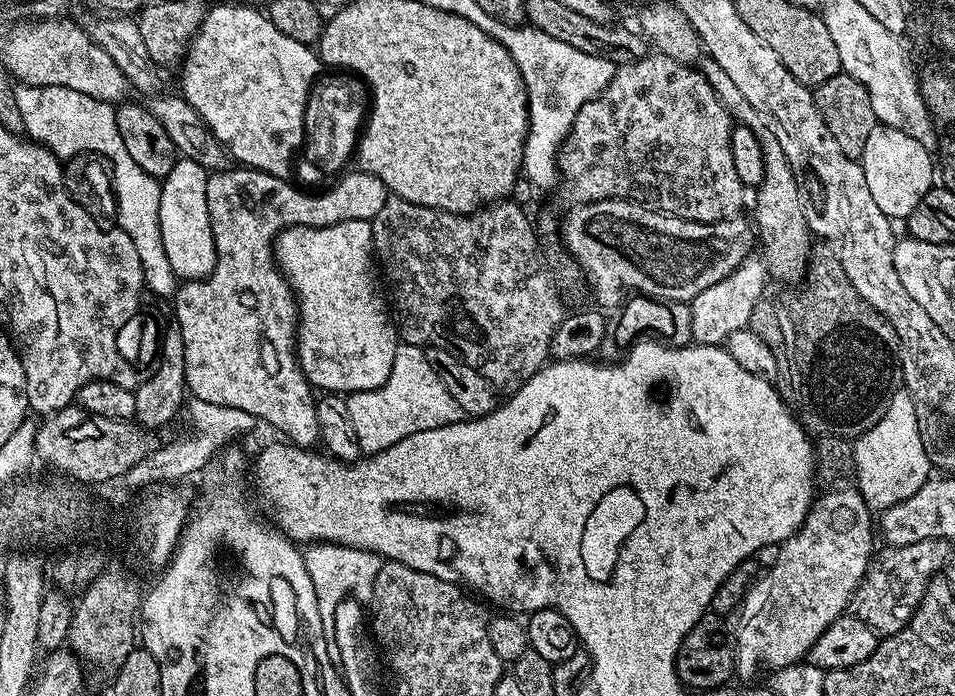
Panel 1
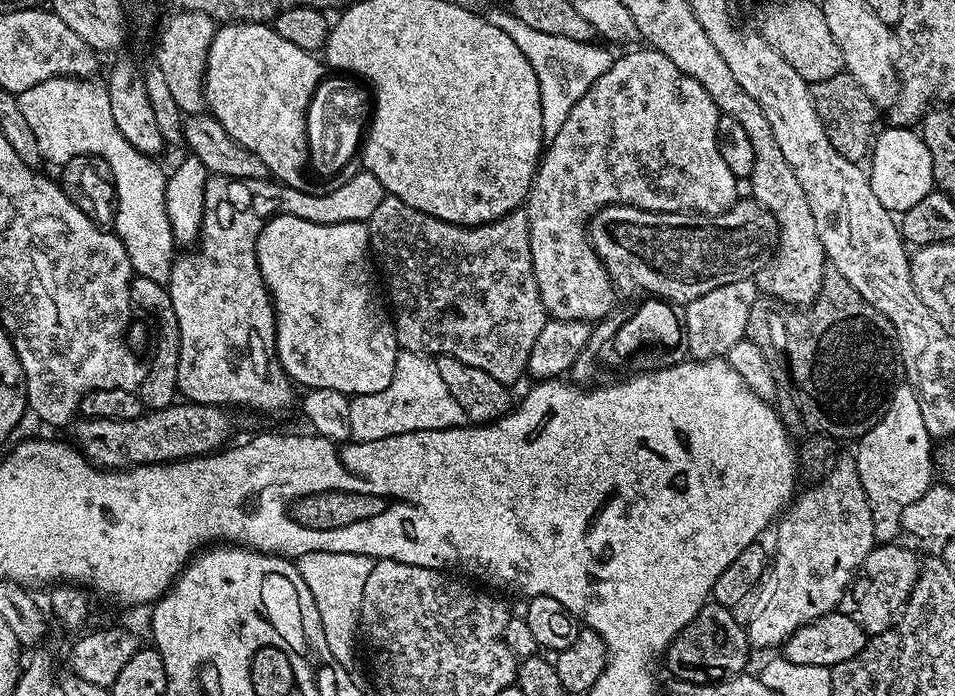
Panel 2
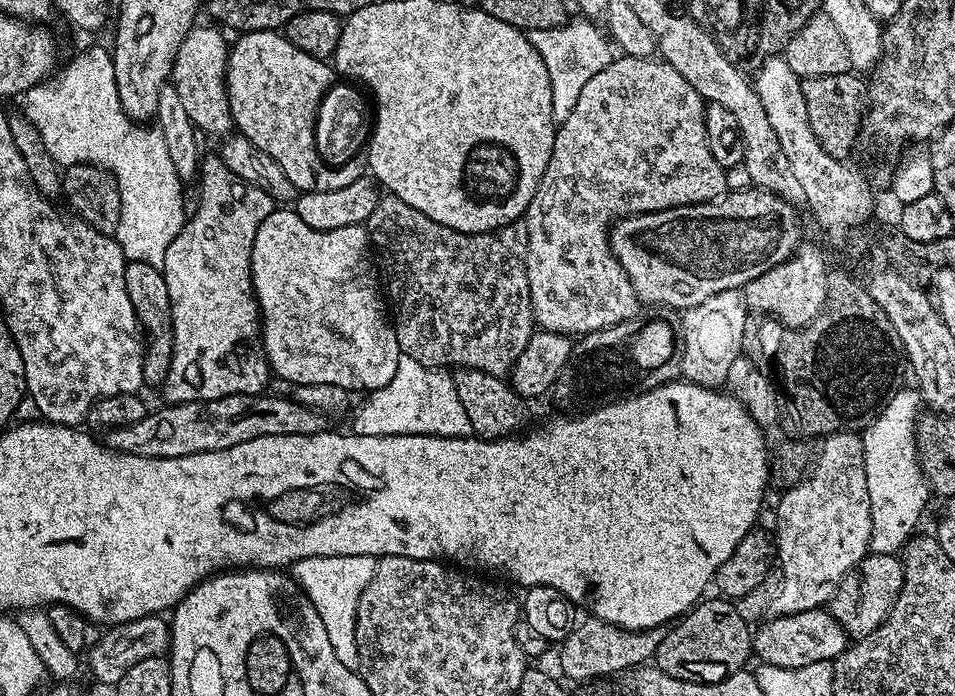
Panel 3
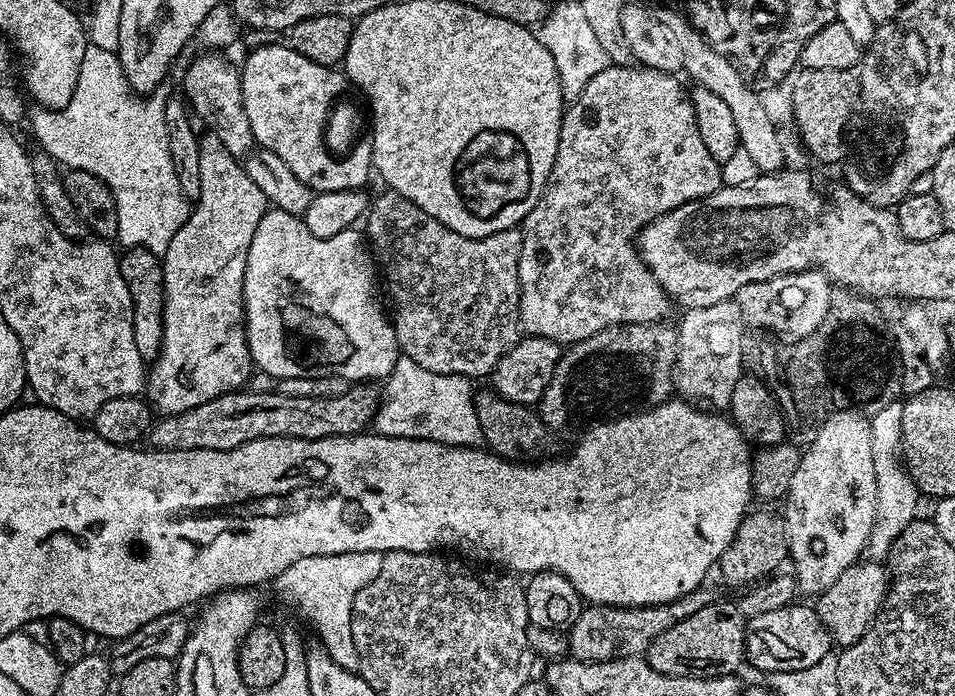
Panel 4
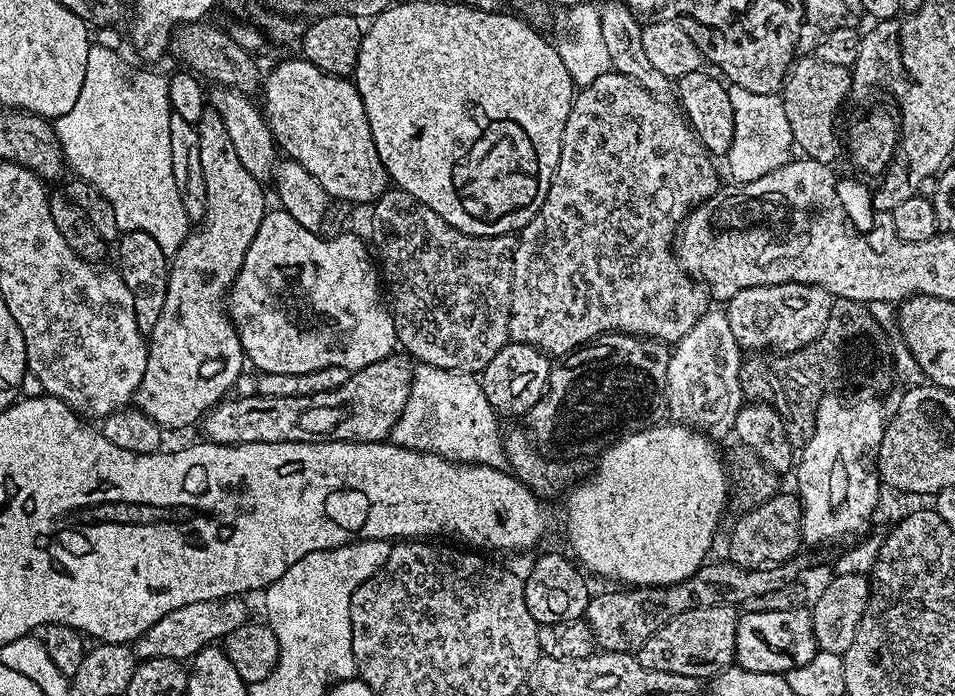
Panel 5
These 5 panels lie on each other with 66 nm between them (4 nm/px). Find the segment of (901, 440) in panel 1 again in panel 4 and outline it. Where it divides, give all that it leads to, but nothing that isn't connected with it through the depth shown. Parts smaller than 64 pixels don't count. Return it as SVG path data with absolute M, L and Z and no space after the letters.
M900 400L890 402L890 406L882 406L871 417L872 422L872 445L874 446L874 478L876 479L876 524L870 530L868 545L864 547L863 555L869 561L880 562L888 555L888 551L894 546L898 534L910 526L910 522L917 519L916 507L922 501L922 494L916 488L916 483L910 478L910 474L904 468L904 462L900 454L900 435L902 434L902 410L903 403Z

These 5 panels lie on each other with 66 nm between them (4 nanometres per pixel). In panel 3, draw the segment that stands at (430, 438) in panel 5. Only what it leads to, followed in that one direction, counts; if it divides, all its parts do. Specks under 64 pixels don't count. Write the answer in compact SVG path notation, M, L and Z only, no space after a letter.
M401 355L394 378L377 392L363 397L364 405L352 420L351 431L357 436L470 436L470 418L458 398L451 375L439 368L427 368L414 358Z

